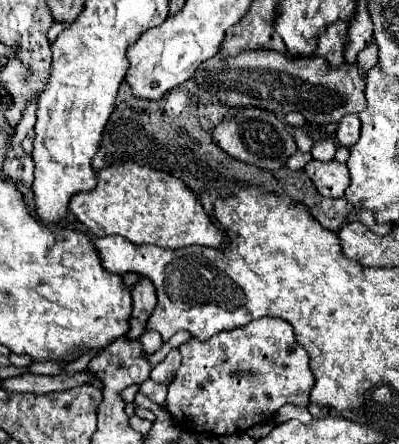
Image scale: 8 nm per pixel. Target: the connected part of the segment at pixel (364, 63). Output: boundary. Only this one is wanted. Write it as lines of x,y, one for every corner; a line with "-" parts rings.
370,42
370,44
368,44
364,50
360,50
360,54
358,54
358,64
360,64
360,72
362,72
362,76
366,76
366,72
376,64
376,60
378,60
376,44

